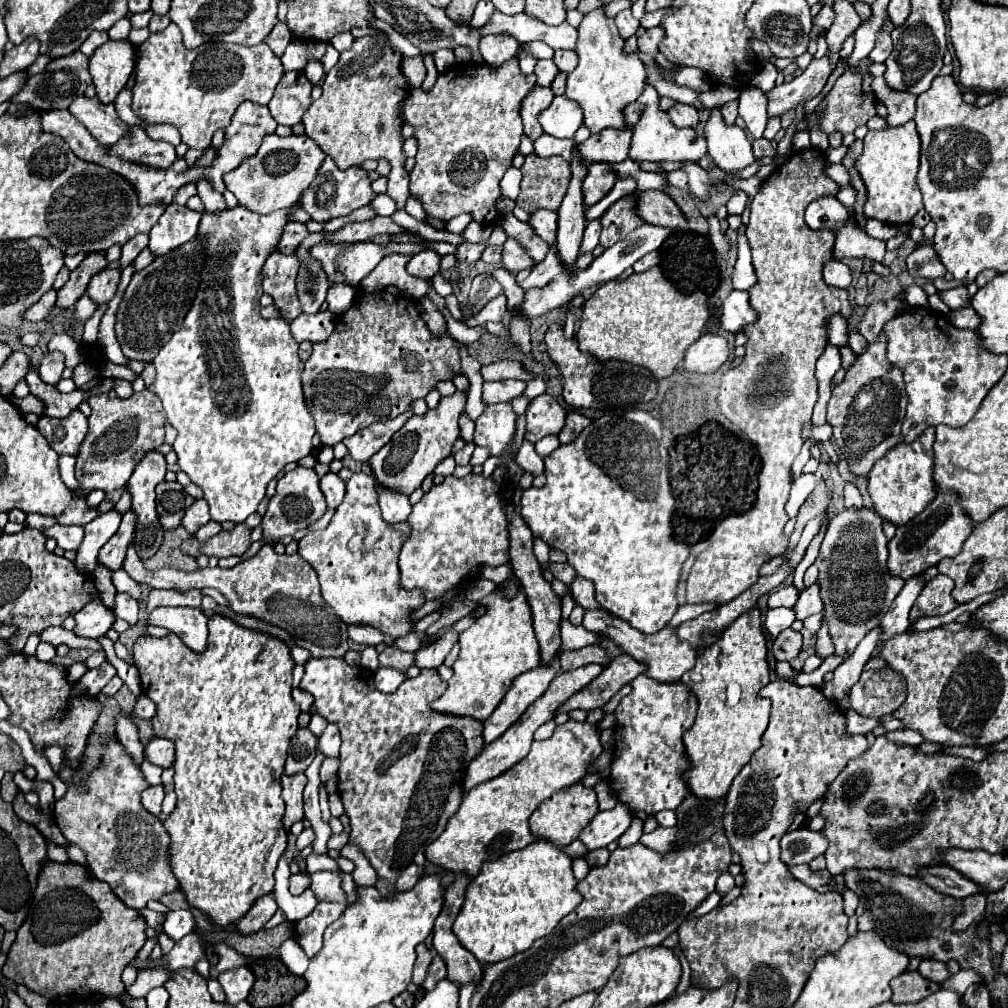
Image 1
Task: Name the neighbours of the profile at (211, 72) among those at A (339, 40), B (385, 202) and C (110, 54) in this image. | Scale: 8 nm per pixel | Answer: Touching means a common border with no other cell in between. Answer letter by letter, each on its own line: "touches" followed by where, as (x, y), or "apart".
A: apart
B: apart
C: touches (135, 62)

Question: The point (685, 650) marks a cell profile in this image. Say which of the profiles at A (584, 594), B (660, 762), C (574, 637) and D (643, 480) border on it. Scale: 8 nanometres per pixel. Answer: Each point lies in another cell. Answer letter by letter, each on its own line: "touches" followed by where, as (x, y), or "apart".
A: touches (592, 610)
B: touches (658, 681)
C: touches (592, 630)
D: touches (629, 623)

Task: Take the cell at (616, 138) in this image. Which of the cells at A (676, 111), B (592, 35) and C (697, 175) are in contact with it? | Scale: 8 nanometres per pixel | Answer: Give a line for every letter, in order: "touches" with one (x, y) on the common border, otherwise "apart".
A: apart
B: touches (611, 128)
C: apart

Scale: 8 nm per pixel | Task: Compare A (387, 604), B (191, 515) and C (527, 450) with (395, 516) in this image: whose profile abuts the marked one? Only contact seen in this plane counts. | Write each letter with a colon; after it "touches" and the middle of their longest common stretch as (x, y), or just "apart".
A: touches (378, 504)
B: apart
C: apart

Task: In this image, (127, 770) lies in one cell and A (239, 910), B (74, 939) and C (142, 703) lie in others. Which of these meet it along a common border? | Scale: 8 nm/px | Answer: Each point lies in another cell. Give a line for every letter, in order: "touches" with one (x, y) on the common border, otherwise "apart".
A: touches (168, 855)
B: touches (113, 892)
C: apart

